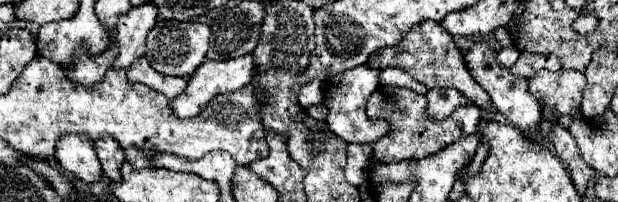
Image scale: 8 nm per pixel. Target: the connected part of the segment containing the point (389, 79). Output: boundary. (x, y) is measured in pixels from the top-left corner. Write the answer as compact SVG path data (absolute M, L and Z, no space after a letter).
M384 69L380 73L380 85L400 85L422 95L428 91L426 85L420 85L420 81L414 81L414 77L408 77L408 73L404 73L402 69Z

